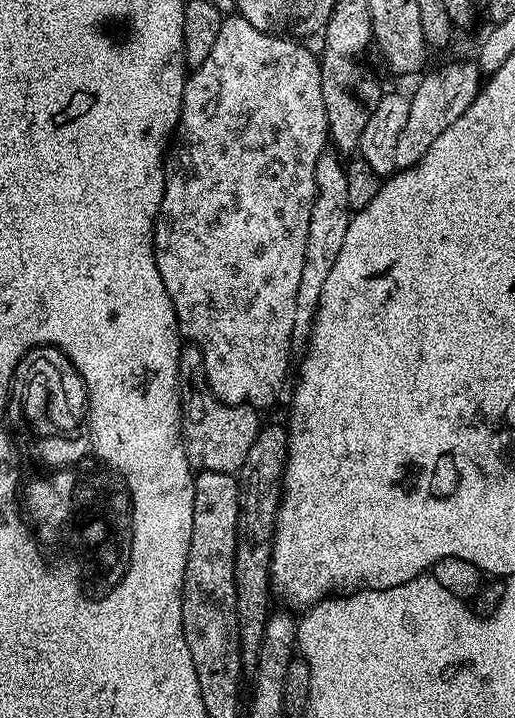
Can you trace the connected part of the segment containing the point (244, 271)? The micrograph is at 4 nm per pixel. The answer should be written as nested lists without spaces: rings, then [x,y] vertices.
[[[239,14],[229,15],[220,25],[218,38],[210,55],[206,57],[206,62],[198,65],[187,77],[180,122],[176,126],[174,139],[167,149],[164,161],[164,193],[160,213],[156,215],[154,238],[158,274],[162,274],[162,286],[166,286],[166,294],[170,294],[180,335],[185,341],[200,345],[210,390],[227,404],[251,404],[257,410],[265,410],[279,398],[280,391],[284,388],[284,379],[288,376],[288,351],[293,351],[294,348],[292,331],[298,282],[302,282],[302,262],[306,262],[306,234],[310,230],[310,210],[316,197],[314,170],[330,140],[317,53],[295,44],[300,43],[295,39],[283,40],[276,35],[250,26],[250,22],[246,22]]]

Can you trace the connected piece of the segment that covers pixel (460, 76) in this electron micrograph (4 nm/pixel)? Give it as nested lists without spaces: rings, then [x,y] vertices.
[[[460,60],[457,64],[444,64],[433,70],[429,76],[419,77],[420,85],[410,92],[410,115],[406,118],[406,126],[402,134],[398,134],[398,146],[394,146],[394,162],[397,169],[412,168],[423,156],[430,145],[436,141],[438,134],[451,126],[457,118],[462,118],[466,106],[474,102],[474,98],[482,87],[482,72],[475,63],[467,64]]]

